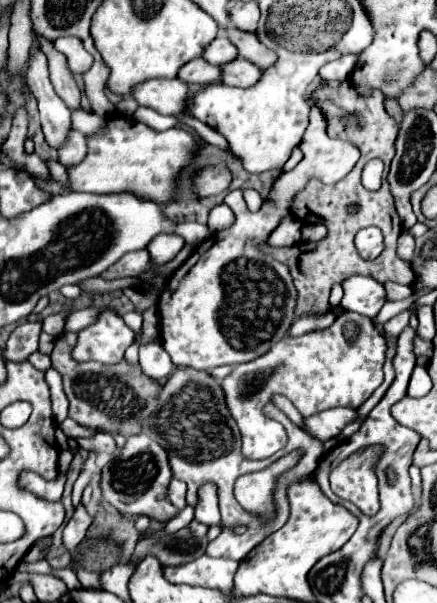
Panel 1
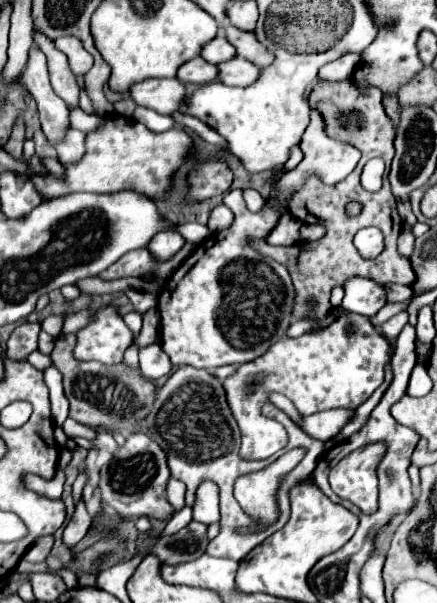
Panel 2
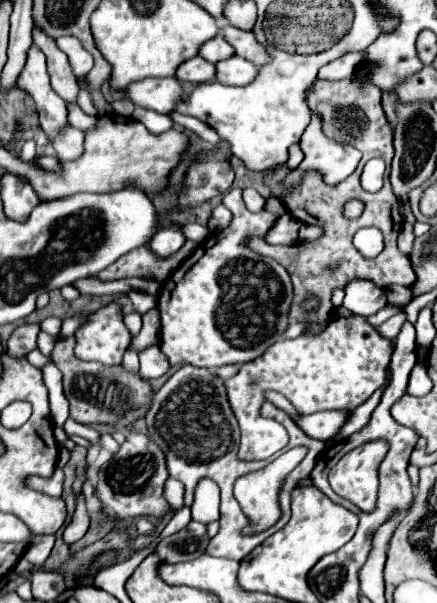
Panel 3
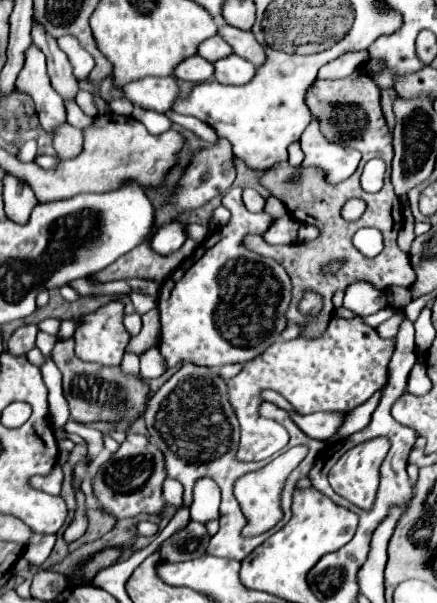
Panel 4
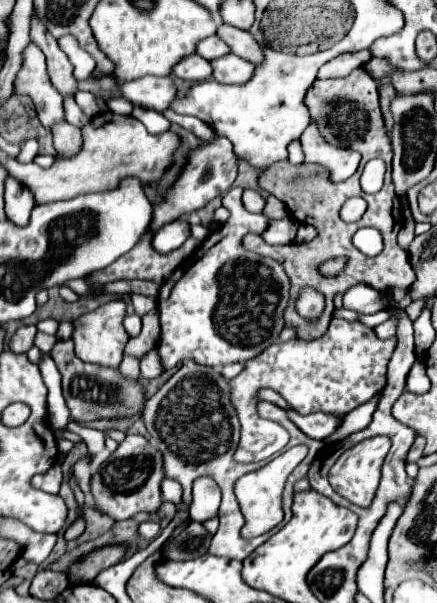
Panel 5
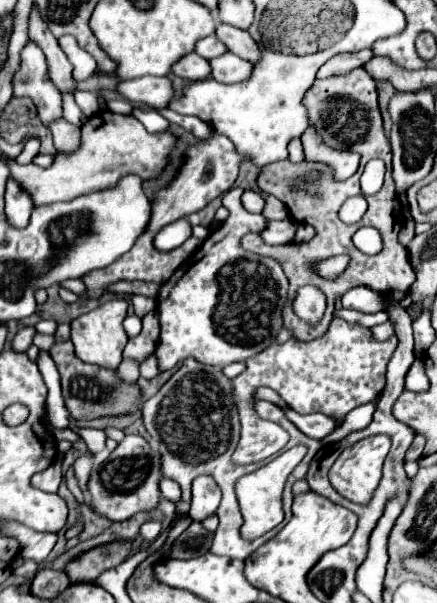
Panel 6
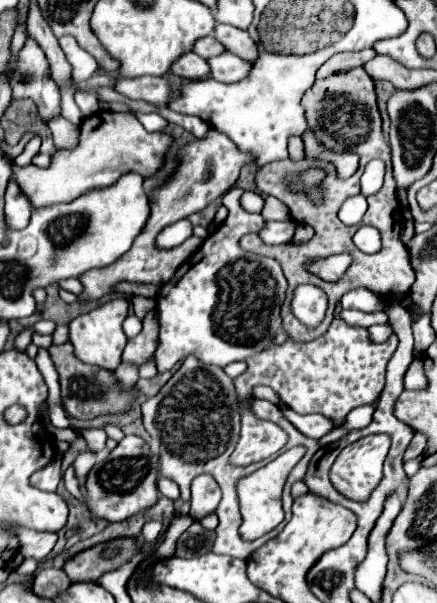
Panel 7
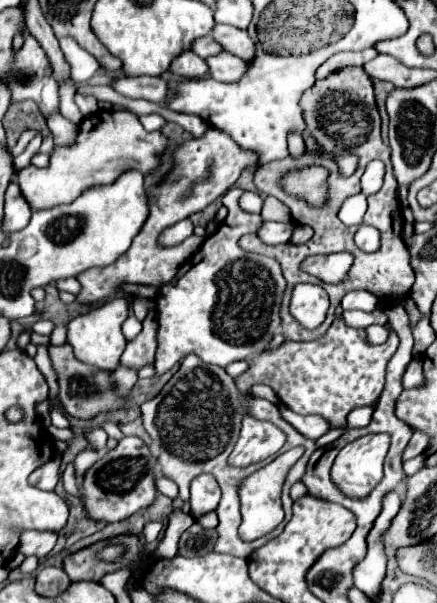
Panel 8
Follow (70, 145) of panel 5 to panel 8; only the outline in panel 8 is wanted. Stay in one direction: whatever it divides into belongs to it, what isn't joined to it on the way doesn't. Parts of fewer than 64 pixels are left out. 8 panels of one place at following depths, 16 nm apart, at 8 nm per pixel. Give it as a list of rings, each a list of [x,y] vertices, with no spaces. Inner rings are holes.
[[[60,112],[48,116],[48,128],[54,134],[54,144],[72,144],[78,132],[78,126],[68,118],[64,118]]]

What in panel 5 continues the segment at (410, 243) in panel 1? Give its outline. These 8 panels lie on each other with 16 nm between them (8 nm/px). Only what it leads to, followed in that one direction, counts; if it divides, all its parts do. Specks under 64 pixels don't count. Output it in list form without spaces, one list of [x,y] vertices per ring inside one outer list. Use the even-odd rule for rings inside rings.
[[[408,220],[408,222],[404,224],[404,228],[400,230],[400,234],[398,234],[398,242],[400,242],[400,246],[402,246],[404,250],[408,250],[412,238],[414,238],[414,220]]]

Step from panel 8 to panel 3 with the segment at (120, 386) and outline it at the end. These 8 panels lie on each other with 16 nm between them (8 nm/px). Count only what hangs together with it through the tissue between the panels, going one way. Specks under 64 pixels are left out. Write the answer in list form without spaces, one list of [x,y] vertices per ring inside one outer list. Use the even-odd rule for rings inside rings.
[[[129,349],[126,350],[123,356],[122,365],[127,371],[138,372],[139,371],[138,353],[134,350]]]

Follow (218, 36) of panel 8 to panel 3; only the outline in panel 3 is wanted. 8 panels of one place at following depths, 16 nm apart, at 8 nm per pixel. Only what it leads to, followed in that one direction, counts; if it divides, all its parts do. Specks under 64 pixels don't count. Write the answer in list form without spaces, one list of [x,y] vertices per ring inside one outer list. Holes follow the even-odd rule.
[[[224,26],[224,28],[220,28],[220,34],[228,40],[228,44],[232,44],[232,48],[238,56],[250,60],[258,68],[268,62],[268,54],[266,54],[264,46],[262,44],[258,46],[252,32],[244,32],[244,30],[238,30],[234,26]]]

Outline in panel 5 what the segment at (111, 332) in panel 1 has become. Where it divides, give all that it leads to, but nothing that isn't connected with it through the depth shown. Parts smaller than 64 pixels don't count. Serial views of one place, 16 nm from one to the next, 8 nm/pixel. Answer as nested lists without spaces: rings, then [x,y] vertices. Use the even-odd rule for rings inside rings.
[[[110,300],[96,308],[94,312],[88,312],[74,320],[74,332],[72,332],[72,342],[76,346],[76,356],[84,362],[108,366],[108,368],[118,368],[122,362],[122,352],[128,342],[128,334],[122,326],[122,320],[126,316],[126,302],[124,300]]]

